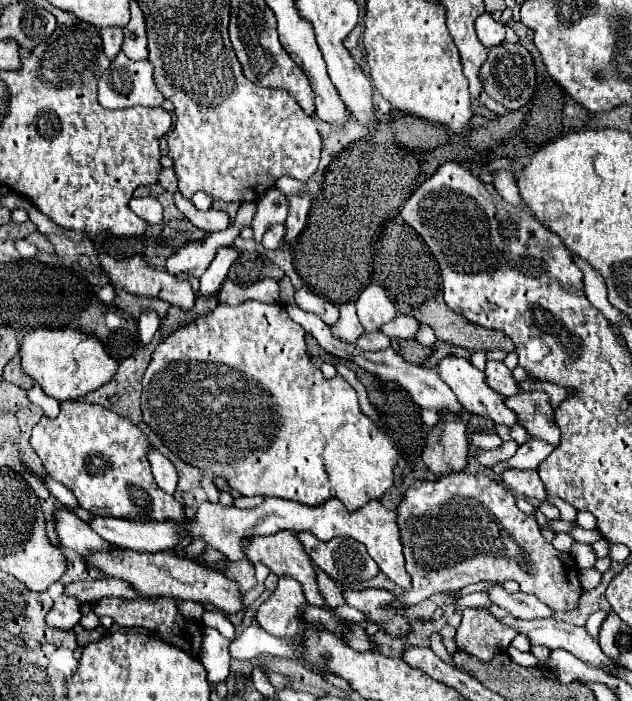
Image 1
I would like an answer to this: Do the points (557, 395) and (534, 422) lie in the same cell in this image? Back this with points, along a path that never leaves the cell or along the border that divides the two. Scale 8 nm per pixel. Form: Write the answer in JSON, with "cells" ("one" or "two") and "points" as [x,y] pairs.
{"cells":"two","points":[[520,391],[527,392],[527,390],[542,390],[543,392],[546,392],[549,395],[551,406],[553,406],[553,408],[555,409]]}

